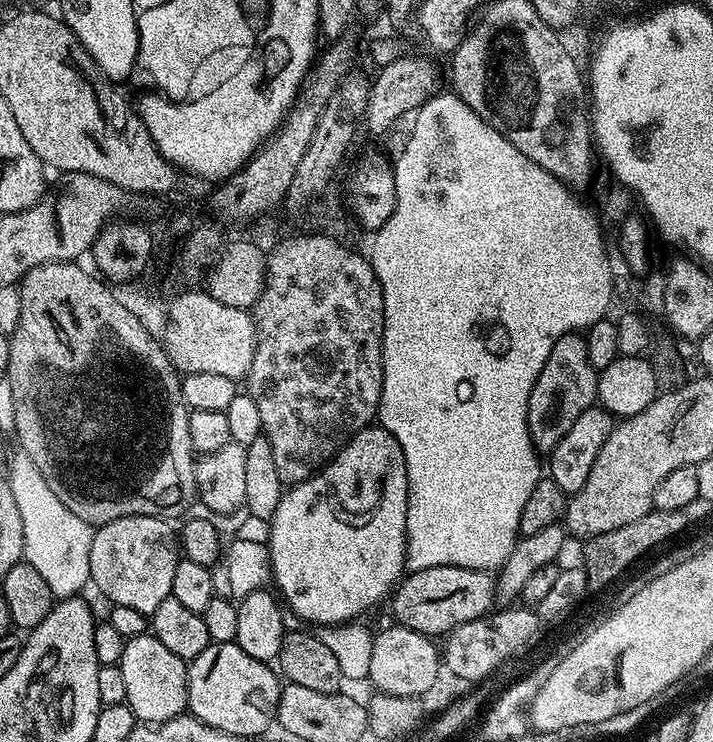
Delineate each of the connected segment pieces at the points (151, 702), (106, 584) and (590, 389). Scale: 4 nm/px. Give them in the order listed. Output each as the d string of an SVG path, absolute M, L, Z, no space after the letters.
M151 634L131 637L125 643L118 667L126 681L126 703L144 724L160 724L185 715L188 706L188 664L178 654L166 650Z
M127 516L118 518L109 524L99 525L95 529L90 546L91 583L100 587L106 599L112 600L115 606L130 606L130 610L138 610L145 618L151 617L158 605L172 595L174 586L174 566L178 559L178 536L167 524L167 519L159 516Z
M569 334L554 342L554 350L550 350L550 358L546 358L546 366L542 366L542 374L538 374L534 384L530 405L530 427L541 453L551 453L578 414L597 403L597 375L598 369L590 362L590 354L586 354L583 335Z

